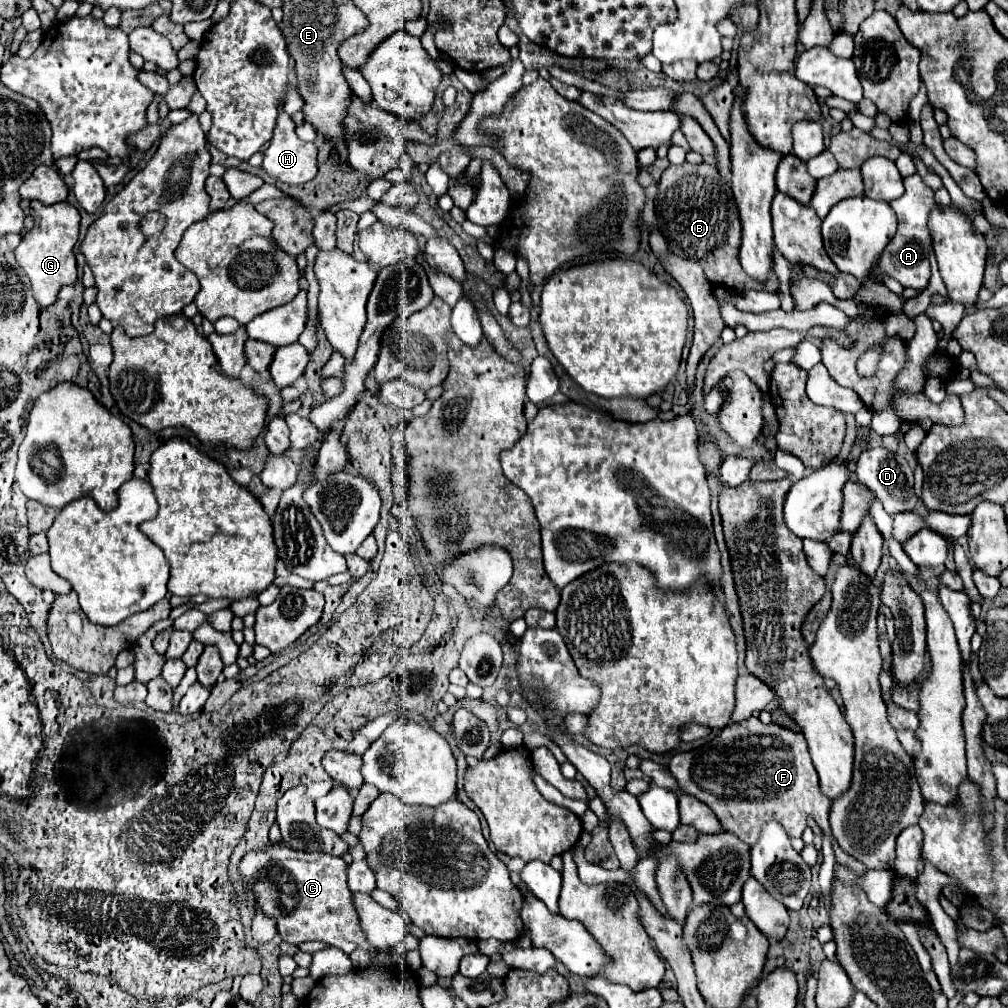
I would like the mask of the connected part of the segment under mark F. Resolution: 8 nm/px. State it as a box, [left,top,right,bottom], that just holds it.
[669,718,864,874]

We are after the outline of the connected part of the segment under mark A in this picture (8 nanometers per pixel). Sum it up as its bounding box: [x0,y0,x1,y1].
[879,172,935,290]

